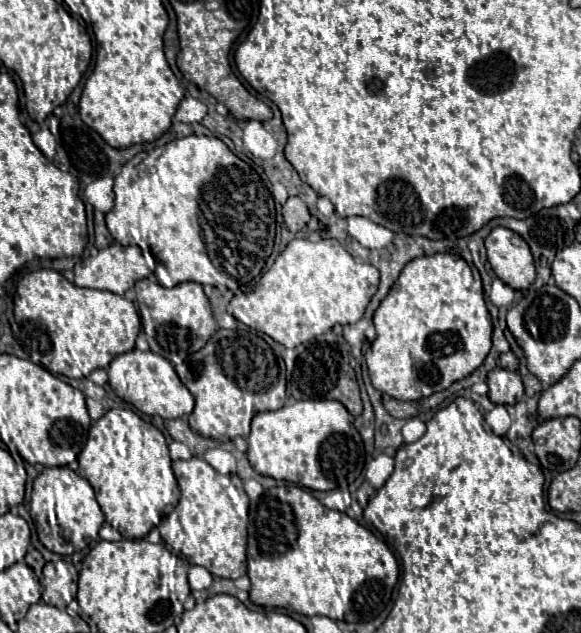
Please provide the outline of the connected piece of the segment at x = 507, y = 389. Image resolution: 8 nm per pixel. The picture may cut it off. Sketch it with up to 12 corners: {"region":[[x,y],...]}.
{"region":[[488,372],[488,398],[516,404],[524,398],[518,372]]}

